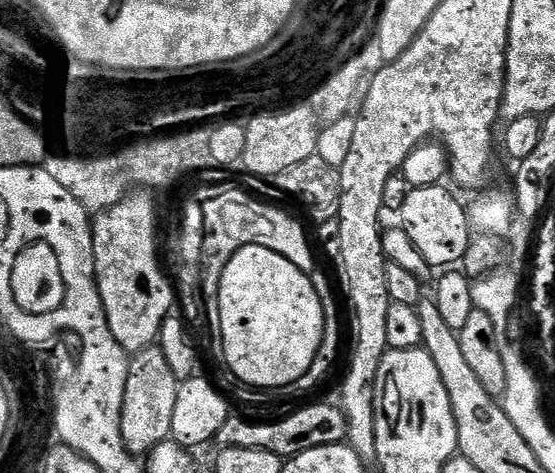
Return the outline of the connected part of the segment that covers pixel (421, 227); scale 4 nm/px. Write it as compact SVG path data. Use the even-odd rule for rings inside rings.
M437 185L411 188L402 209L398 212L398 219L403 229L417 246L418 253L422 253L422 257L433 269L448 269L459 264L456 262L464 254L467 256L473 246L472 234L474 231L470 226L465 204L463 202L460 204L445 187Z

